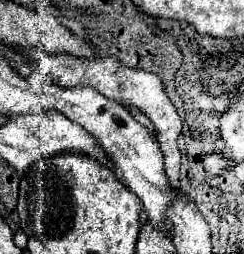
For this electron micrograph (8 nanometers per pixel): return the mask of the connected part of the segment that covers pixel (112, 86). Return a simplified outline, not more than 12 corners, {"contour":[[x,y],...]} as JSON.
{"contour":[[34,50],[62,88],[90,86],[138,110],[156,130],[164,170],[180,188],[182,122],[156,74],[118,58]]}

